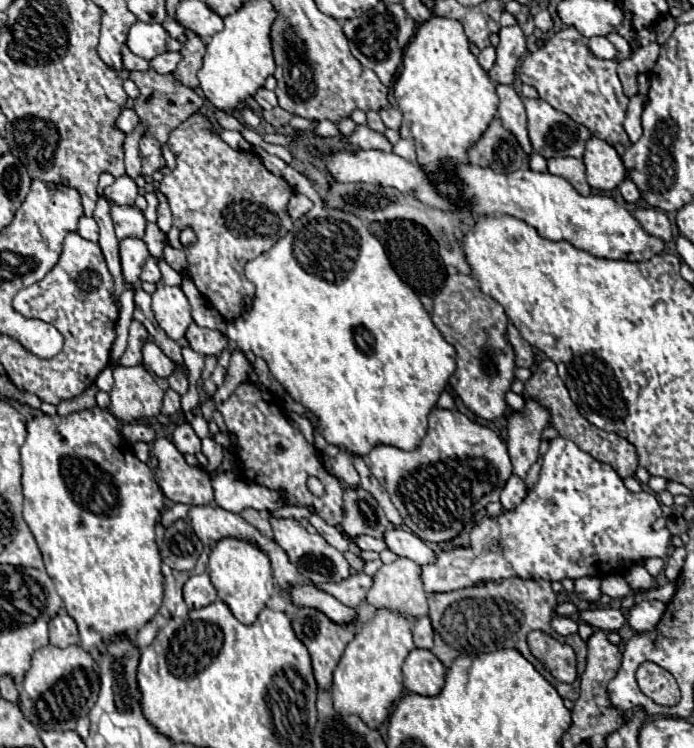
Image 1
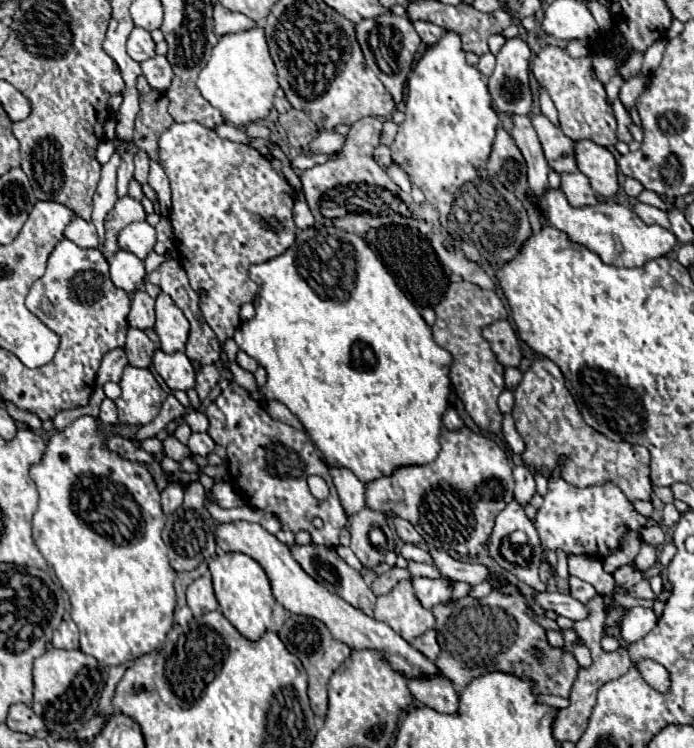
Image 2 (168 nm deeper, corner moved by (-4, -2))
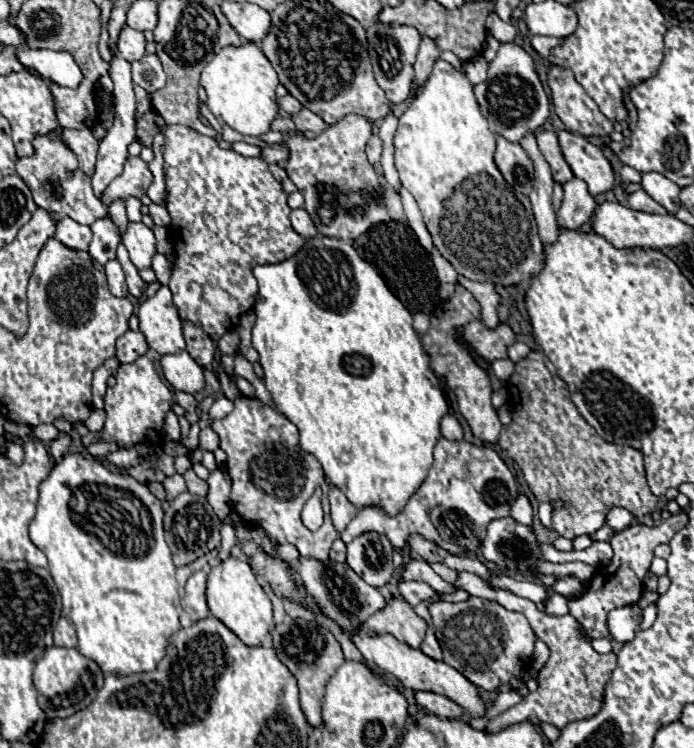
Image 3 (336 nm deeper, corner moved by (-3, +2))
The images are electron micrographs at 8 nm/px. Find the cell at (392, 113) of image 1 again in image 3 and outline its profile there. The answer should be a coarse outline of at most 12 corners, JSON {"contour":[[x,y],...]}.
{"contour":[[373,134],[367,142],[367,158],[371,164],[381,160],[383,140]]}

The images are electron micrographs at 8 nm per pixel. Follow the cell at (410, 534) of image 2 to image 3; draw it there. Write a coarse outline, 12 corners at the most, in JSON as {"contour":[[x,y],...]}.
{"contour":[[409,536],[409,548],[427,562],[441,562],[437,546],[423,536]]}

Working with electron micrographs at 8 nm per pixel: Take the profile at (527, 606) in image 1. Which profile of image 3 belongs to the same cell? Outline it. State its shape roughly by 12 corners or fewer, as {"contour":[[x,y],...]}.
{"contour":[[485,598],[429,606],[443,662],[487,692],[529,690],[535,632]]}

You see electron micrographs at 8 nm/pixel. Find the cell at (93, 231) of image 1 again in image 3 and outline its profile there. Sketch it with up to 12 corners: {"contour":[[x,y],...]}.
{"contour":[[67,216],[55,238],[73,250],[87,250],[91,228]]}

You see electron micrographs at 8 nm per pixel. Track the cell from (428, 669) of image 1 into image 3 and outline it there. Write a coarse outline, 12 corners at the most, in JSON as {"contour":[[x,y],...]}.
{"contour":[[415,692],[415,700],[439,718],[461,718],[463,708],[447,696]]}

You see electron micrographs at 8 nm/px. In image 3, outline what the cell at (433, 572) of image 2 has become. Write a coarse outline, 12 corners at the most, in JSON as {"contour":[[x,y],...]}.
{"contour":[[471,572],[453,588],[525,614],[551,656],[539,688],[487,724],[561,730],[599,712],[617,656],[595,652],[571,614],[493,590]]}

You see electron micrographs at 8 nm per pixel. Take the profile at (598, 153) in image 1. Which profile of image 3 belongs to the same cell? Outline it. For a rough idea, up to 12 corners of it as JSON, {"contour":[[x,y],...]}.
{"contour":[[565,130],[557,136],[573,174],[591,196],[615,186],[601,148]]}

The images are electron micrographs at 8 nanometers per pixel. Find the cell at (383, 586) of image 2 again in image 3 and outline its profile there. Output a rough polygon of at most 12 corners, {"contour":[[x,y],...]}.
{"contour":[[411,560],[401,570],[401,580],[421,580],[433,590],[455,590],[437,576],[425,560]]}

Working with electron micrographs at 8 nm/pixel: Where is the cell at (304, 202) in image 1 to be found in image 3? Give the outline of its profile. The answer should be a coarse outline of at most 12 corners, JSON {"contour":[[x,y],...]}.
{"contour":[[303,208],[291,210],[289,220],[303,238],[317,236]]}

